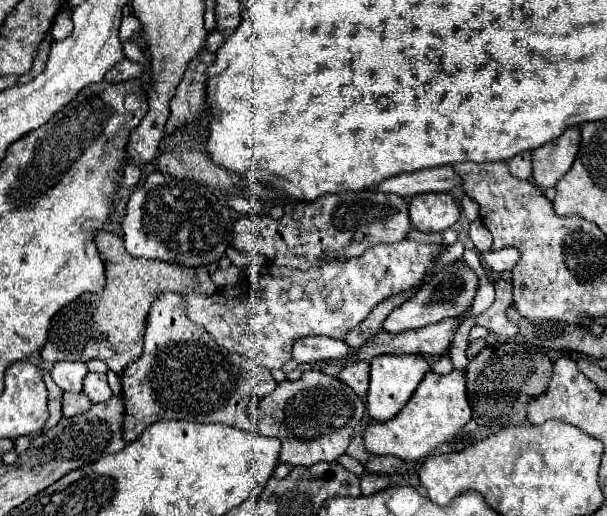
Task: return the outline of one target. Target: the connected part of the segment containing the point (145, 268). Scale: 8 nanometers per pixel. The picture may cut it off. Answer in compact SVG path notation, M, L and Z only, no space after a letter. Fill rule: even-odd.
M101 231L95 237L95 243L99 247L101 259L105 259L105 273L107 273L107 285L102 292L86 293L80 296L79 300L74 303L65 305L51 321L49 327L49 339L45 343L45 347L41 349L41 357L45 361L89 361L89 359L101 359L107 363L107 367L113 373L121 373L131 361L135 361L141 351L143 351L143 335L145 335L145 323L149 317L149 309L151 303L163 293L163 291L189 291L189 287L197 287L197 291L205 291L207 295L213 295L217 291L217 287L213 285L211 277L209 277L209 267L207 265L199 265L199 267L183 267L177 263L169 263L169 261L157 261L157 259L143 259L143 257L131 257L125 247L123 247L123 239L115 233L107 233Z

